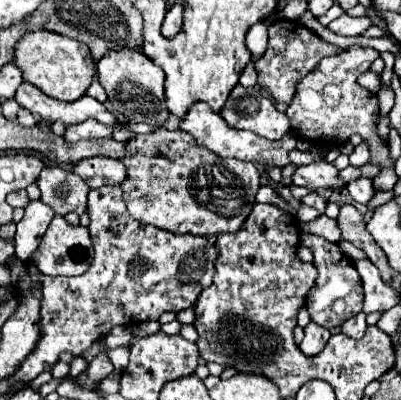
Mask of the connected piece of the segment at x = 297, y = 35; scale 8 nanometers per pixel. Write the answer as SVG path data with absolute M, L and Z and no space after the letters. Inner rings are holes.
M277 20L269 26L267 52L255 62L255 68L259 74L257 82L261 88L265 88L271 94L273 100L289 104L299 78L303 78L307 72L311 72L311 68L315 68L315 64L319 64L321 58L331 56L331 54L339 54L339 52L341 52L339 46L325 42L321 36L317 36L313 30L309 30L301 22Z

